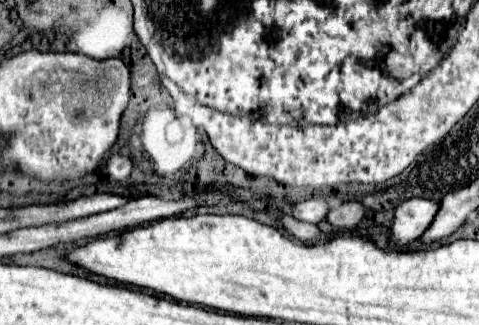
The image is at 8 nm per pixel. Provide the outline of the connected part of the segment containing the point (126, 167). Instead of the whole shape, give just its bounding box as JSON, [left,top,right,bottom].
[106,154,132,180]

